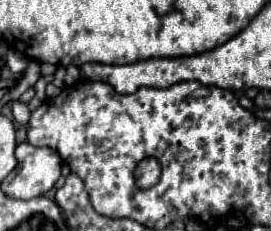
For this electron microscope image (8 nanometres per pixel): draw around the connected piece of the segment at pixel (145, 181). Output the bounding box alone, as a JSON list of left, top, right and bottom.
[136,159,160,187]

